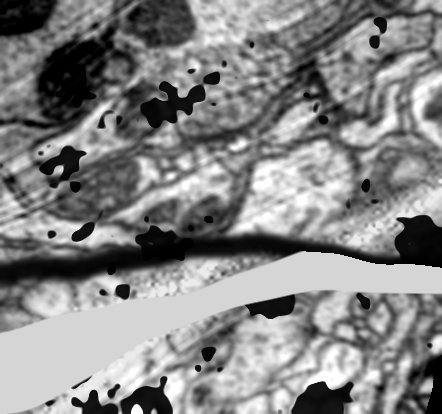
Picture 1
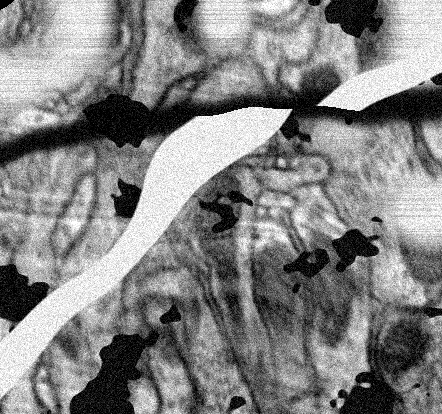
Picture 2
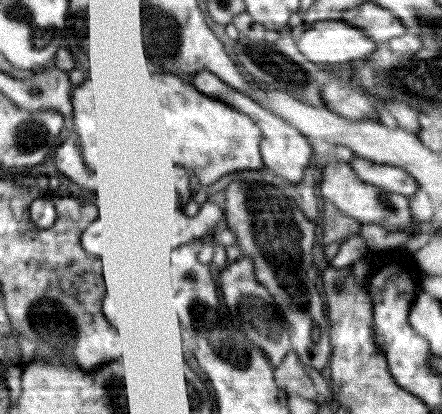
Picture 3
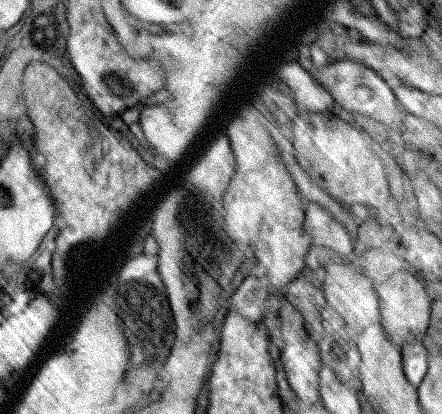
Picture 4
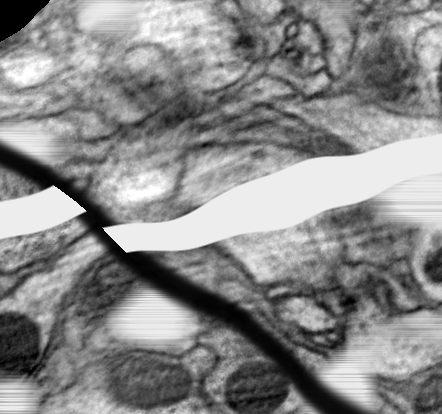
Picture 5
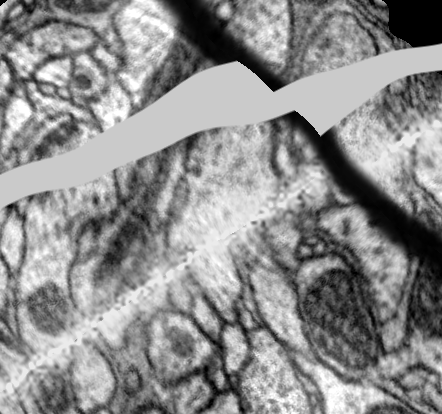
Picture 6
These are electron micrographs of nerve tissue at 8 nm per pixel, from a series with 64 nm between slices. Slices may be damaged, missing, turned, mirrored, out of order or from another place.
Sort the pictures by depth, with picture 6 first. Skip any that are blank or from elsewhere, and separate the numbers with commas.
6, 5, 1, 4, 2, 3

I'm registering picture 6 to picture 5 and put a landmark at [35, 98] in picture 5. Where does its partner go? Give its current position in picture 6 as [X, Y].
[126, 366]

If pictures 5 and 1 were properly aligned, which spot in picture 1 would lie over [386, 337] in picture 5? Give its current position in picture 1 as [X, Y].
[363, 67]

